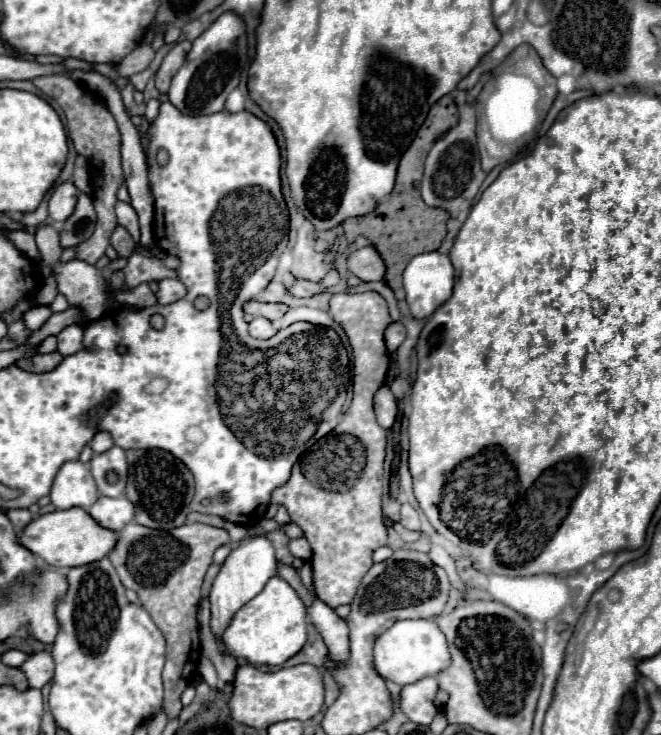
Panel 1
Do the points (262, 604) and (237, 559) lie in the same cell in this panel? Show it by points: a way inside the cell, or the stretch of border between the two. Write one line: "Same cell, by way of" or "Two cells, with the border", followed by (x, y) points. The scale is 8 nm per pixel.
Two cells, with the border (218, 640), (224, 633), (226, 626), (230, 623), (232, 616), (248, 600), (257, 596), (272, 576), (277, 575)

